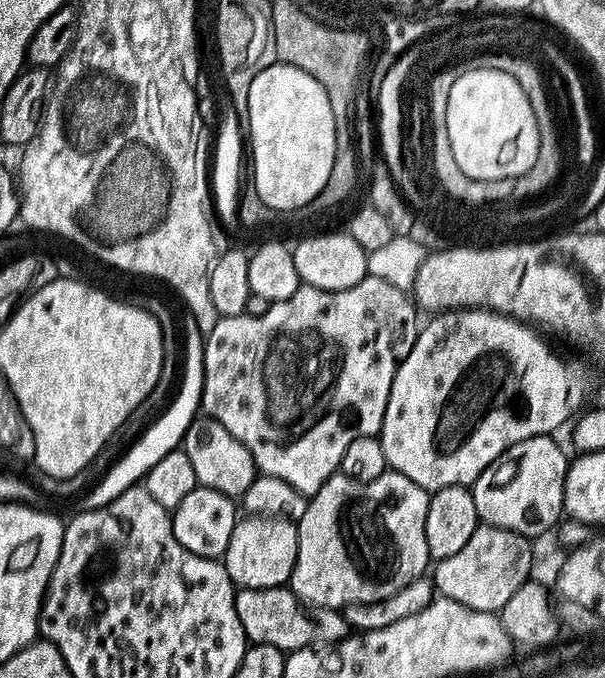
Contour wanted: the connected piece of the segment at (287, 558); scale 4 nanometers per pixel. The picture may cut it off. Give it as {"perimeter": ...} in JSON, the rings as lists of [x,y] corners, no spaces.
{"perimeter":[[[245,515],[237,519],[234,534],[230,534],[230,546],[226,546],[222,563],[233,584],[240,588],[278,588],[291,581],[297,558],[298,534],[293,521],[277,516]]]}

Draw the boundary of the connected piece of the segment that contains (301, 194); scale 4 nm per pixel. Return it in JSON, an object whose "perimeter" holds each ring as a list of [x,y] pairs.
{"perimeter":[[[279,62],[263,68],[254,82],[250,82],[250,130],[246,134],[247,139],[252,139],[250,178],[256,184],[262,202],[277,214],[292,214],[311,203],[326,186],[326,178],[330,178],[336,153],[336,115],[334,110],[330,110],[330,98],[326,96],[324,87],[318,78],[310,78],[306,70]]]}

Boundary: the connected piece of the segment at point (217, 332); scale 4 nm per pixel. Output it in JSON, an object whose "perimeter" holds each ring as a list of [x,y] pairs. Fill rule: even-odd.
{"perimeter":[[[367,275],[358,286],[350,286],[350,290],[327,292],[321,288],[301,286],[290,294],[290,298],[278,300],[267,305],[265,312],[257,316],[221,316],[219,322],[206,334],[204,340],[204,389],[201,392],[200,407],[203,415],[222,422],[246,450],[254,458],[257,469],[263,475],[282,478],[282,482],[290,482],[294,490],[311,498],[315,492],[327,482],[331,476],[337,475],[346,448],[359,436],[379,437],[382,418],[386,414],[386,402],[390,398],[390,386],[394,382],[394,374],[398,366],[410,354],[416,341],[418,323],[416,324],[417,305],[408,292],[398,290],[398,286],[390,286],[390,282],[382,282],[382,278]]]}

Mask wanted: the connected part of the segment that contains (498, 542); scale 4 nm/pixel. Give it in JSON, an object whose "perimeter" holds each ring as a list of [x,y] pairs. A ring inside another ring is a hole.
{"perimeter":[[[489,524],[478,526],[474,534],[470,534],[470,542],[466,542],[458,554],[450,554],[450,558],[435,561],[435,591],[454,602],[462,602],[462,606],[499,613],[514,592],[530,580],[531,552],[532,546],[527,536]]]}

